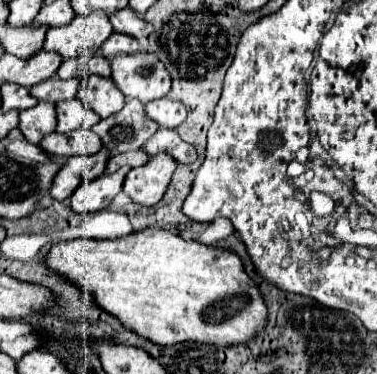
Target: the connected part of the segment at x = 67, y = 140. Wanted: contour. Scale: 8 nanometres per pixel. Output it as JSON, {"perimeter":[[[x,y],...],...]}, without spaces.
{"perimeter":[[[77,129],[71,135],[47,135],[43,139],[41,149],[51,157],[51,159],[69,159],[69,157],[87,157],[95,155],[101,149],[101,143],[93,131],[83,131]]]}

